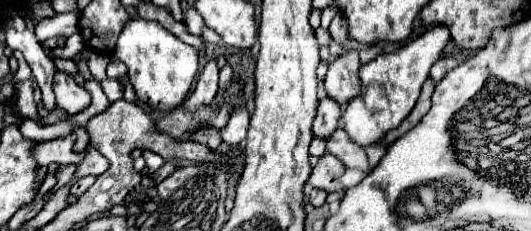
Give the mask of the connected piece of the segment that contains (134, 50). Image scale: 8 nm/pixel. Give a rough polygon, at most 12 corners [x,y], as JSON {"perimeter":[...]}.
{"perimeter":[[134,18],[112,56],[138,100],[170,112],[186,100],[198,52]]}

